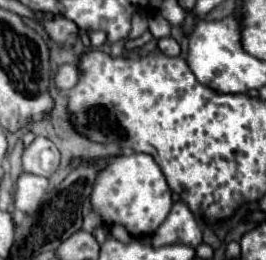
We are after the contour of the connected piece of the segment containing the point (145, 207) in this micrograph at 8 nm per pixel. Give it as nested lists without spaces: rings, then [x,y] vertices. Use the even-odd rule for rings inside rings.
[[[134,153],[134,155],[110,157],[106,161],[106,169],[98,175],[94,189],[90,193],[90,203],[92,209],[98,211],[102,221],[106,221],[108,225],[120,223],[134,237],[152,235],[172,209],[172,191],[156,161],[150,155]]]

